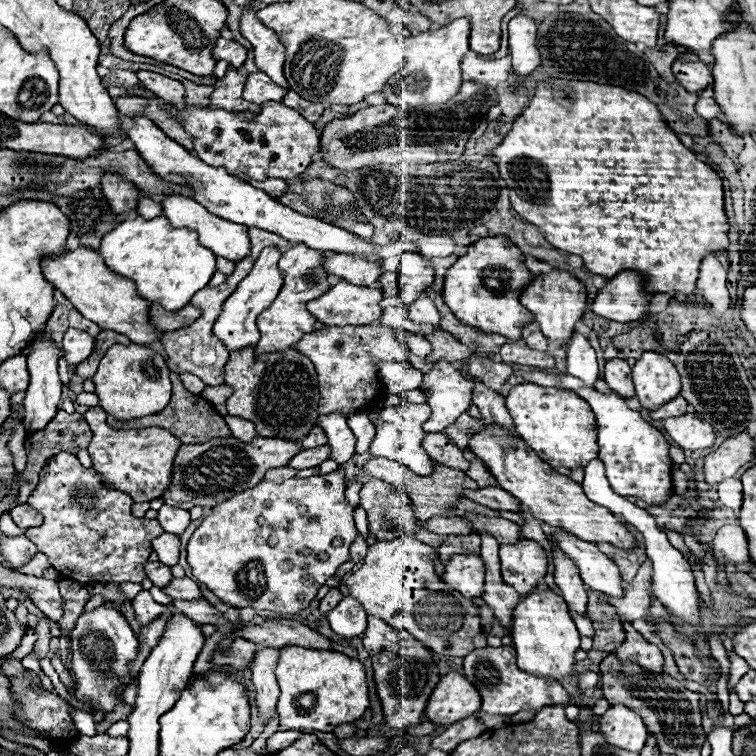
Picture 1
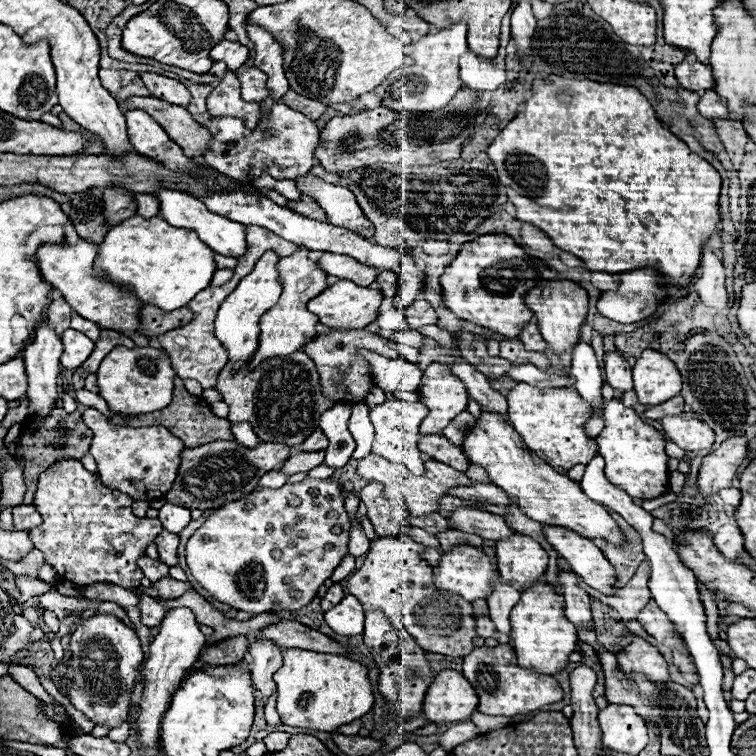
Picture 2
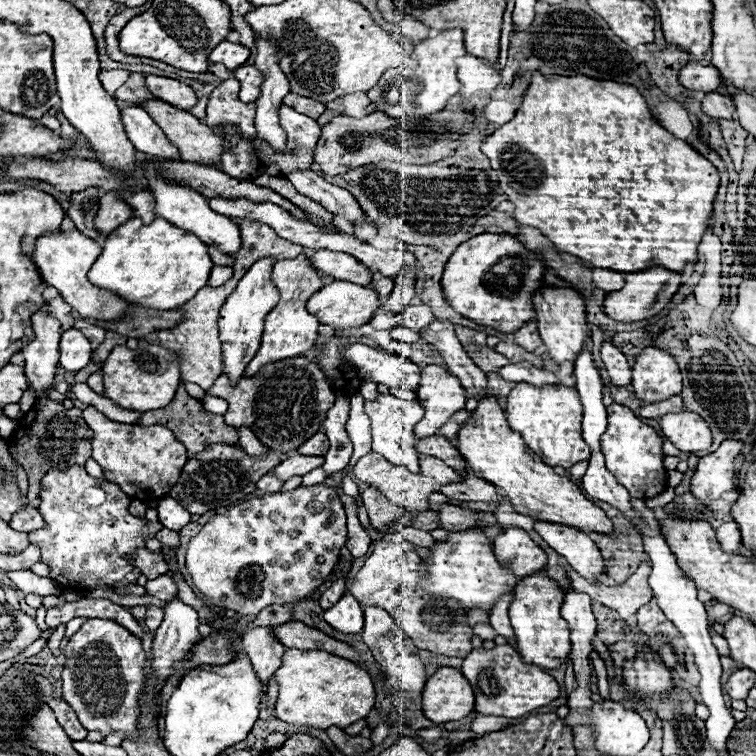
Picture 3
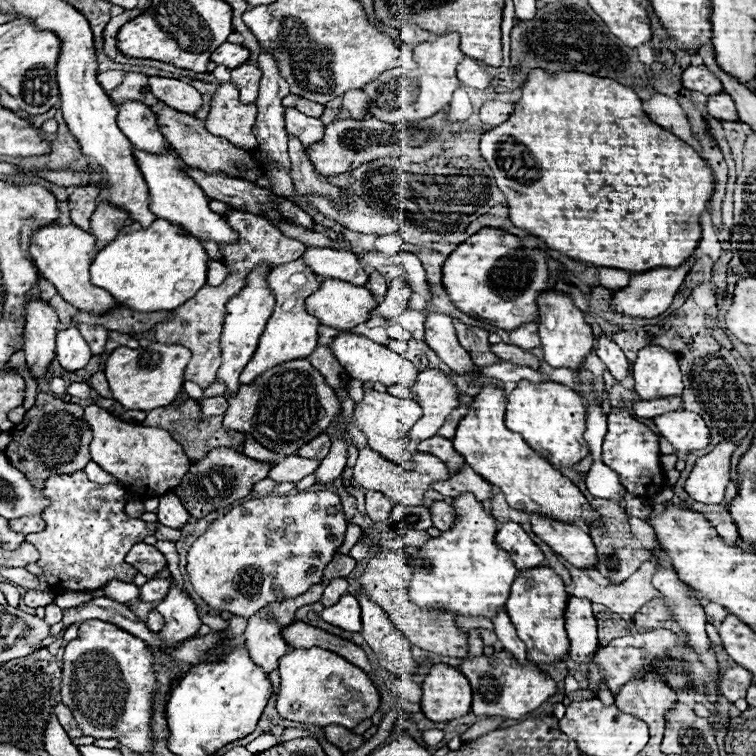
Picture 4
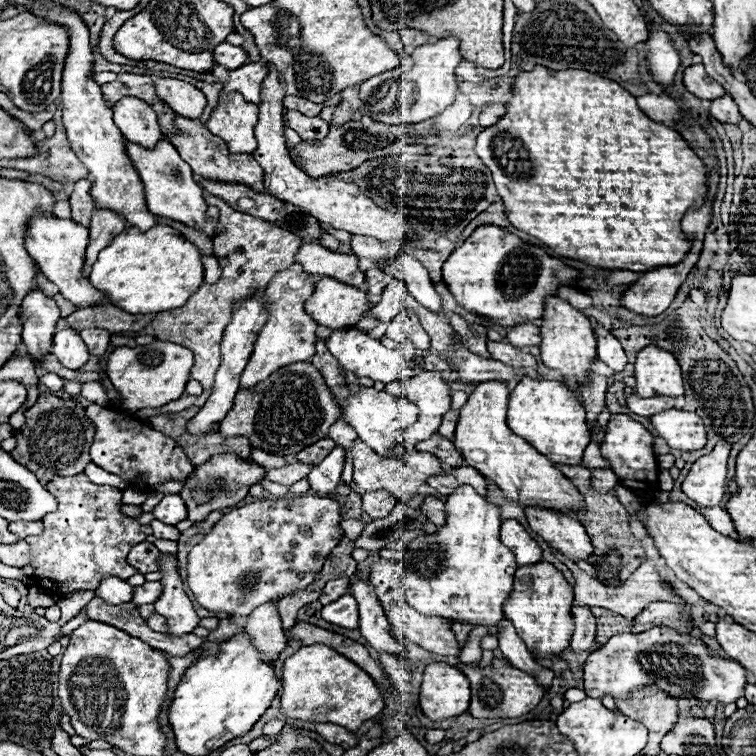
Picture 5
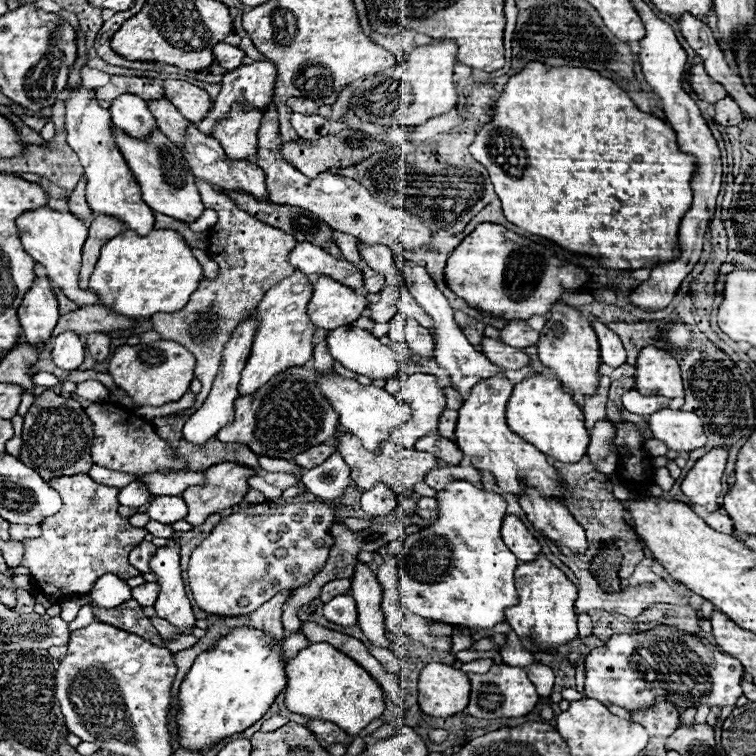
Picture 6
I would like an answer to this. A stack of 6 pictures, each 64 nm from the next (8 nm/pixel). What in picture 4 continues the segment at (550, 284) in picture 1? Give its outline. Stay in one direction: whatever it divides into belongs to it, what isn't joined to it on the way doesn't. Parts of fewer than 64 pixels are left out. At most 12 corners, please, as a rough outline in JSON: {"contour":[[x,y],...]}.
{"contour":[[556,290],[540,294],[544,360],[578,372],[594,348],[584,312]]}

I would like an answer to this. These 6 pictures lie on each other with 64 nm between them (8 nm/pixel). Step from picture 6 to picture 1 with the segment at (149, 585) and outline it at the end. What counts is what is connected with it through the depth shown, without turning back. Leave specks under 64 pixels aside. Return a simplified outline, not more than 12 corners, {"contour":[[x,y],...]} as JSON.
{"contour":[[172,578],[162,592],[176,600],[200,598],[196,582]]}

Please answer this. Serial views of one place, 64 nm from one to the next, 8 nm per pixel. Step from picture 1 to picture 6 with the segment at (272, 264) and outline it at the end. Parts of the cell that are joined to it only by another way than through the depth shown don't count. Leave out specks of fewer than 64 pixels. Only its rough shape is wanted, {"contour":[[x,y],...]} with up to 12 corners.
{"contour":[[244,320],[222,352],[204,404],[184,438],[206,444],[234,420],[240,372],[258,320]]}

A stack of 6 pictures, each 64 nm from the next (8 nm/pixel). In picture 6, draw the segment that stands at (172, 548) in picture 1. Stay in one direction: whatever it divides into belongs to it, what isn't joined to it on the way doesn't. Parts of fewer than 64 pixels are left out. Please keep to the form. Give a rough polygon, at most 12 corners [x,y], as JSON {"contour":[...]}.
{"contour":[[148,520],[146,530],[156,538],[172,538],[172,526]]}

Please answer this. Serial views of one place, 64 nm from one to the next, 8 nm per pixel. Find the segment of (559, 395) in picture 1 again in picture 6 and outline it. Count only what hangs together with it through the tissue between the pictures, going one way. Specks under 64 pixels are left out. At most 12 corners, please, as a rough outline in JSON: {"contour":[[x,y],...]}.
{"contour":[[542,374],[514,386],[512,432],[560,462],[588,448],[584,414]]}

